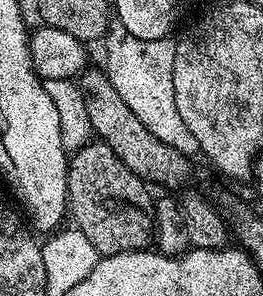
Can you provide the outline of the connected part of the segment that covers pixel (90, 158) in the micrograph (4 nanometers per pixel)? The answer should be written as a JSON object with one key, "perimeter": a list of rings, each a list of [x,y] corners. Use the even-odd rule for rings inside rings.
{"perimeter":[[[91,142],[69,157],[66,170],[68,216],[73,227],[80,229],[84,238],[96,247],[99,257],[151,247],[155,217],[149,190],[147,181],[132,174],[132,170],[112,154],[112,146]]]}

